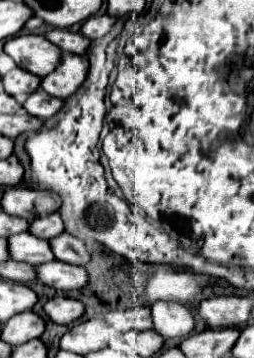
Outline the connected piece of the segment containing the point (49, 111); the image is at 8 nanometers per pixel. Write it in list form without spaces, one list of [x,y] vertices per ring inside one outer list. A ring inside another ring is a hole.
[[[39,88],[37,92],[33,92],[33,94],[25,100],[23,108],[25,108],[31,116],[35,116],[35,118],[49,120],[49,118],[53,118],[53,116],[63,108],[63,100],[61,100],[61,98],[55,98],[55,96],[49,96],[45,90]]]

